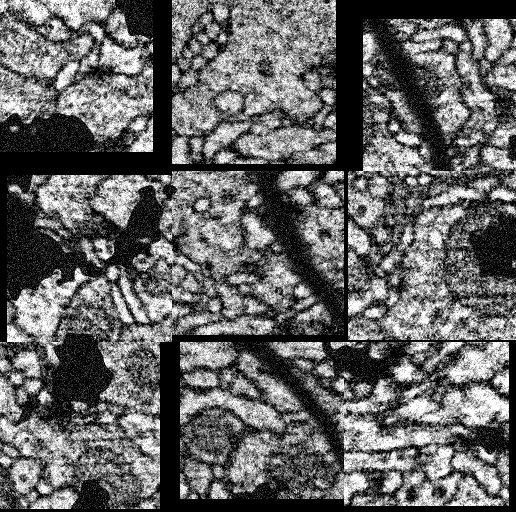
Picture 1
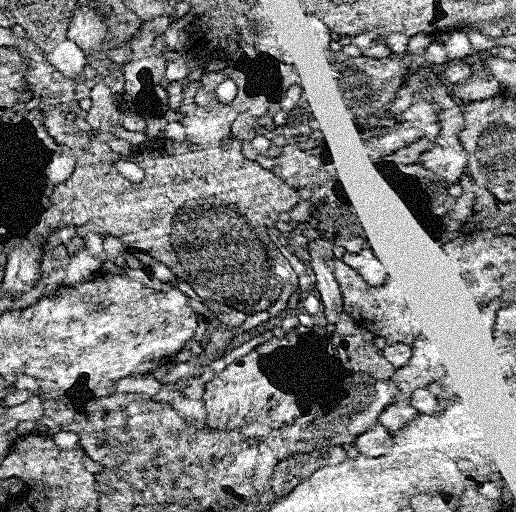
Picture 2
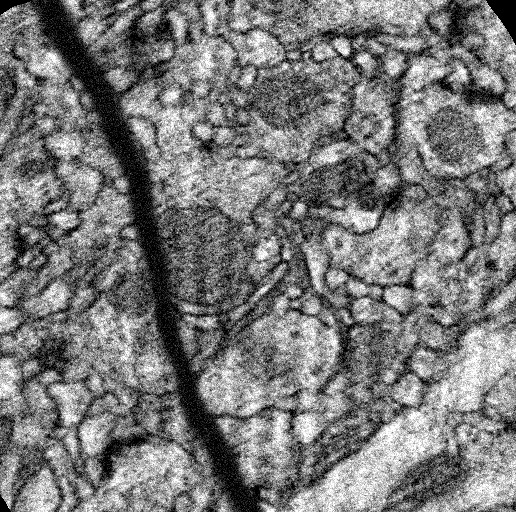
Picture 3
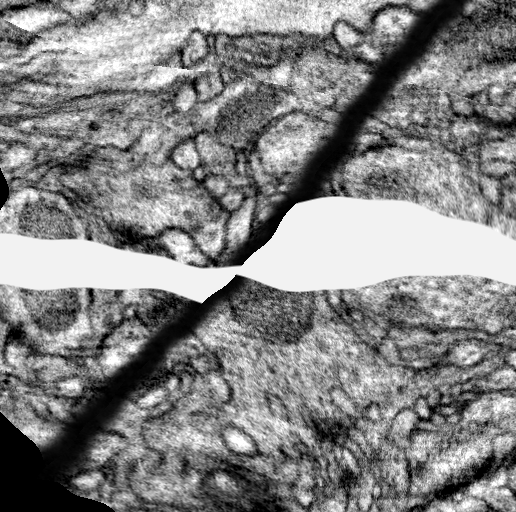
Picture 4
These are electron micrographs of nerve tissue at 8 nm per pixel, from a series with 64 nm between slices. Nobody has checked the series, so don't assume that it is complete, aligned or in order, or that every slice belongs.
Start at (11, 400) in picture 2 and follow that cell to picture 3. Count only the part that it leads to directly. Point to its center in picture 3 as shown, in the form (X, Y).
(110, 403)

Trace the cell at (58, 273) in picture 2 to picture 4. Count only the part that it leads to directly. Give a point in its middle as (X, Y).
(445, 339)

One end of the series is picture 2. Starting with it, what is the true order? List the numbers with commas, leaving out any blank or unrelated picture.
2, 4, 3, 1

